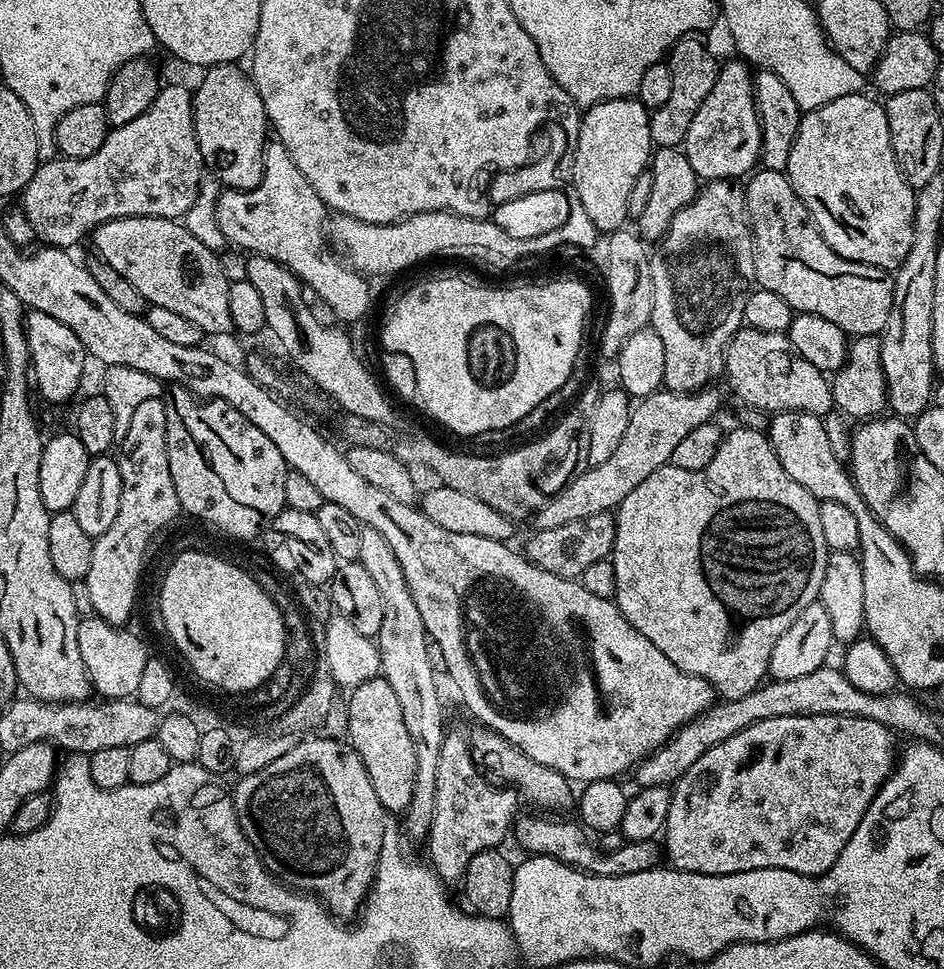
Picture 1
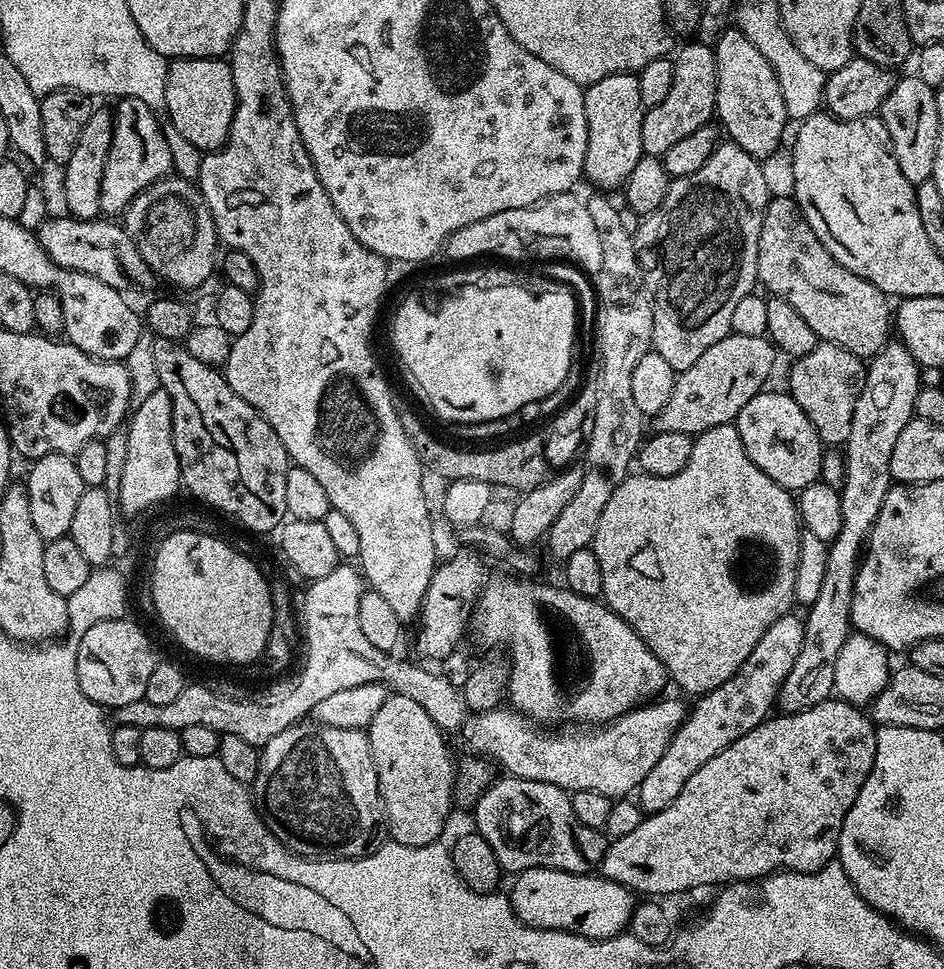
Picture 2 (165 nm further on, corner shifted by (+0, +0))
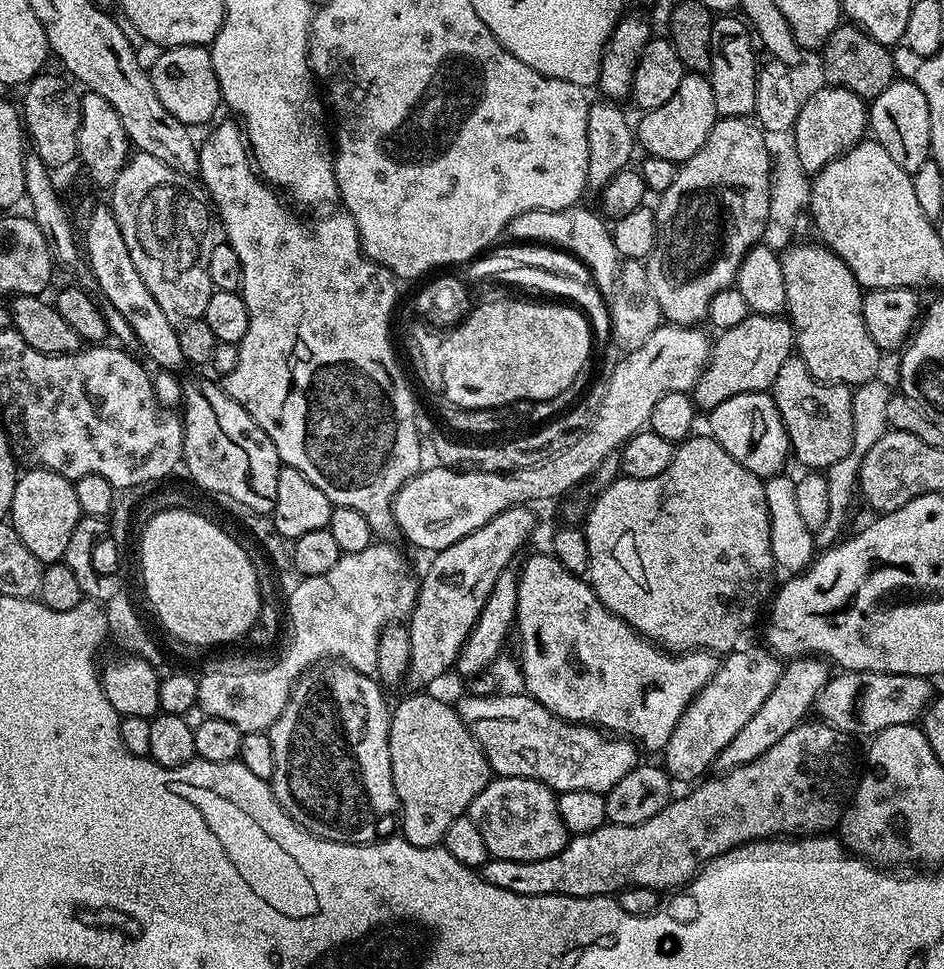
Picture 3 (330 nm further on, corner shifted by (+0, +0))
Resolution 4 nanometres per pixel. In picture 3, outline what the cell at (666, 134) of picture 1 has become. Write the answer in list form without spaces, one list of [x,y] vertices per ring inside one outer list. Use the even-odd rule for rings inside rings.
[[[688,72],[683,78],[682,83],[678,85],[678,90],[674,90],[674,94],[665,102],[663,106],[658,106],[654,110],[643,113],[644,120],[635,121],[634,131],[639,147],[644,148],[649,157],[657,156],[663,160],[674,162],[677,166],[689,160],[694,154],[698,154],[698,150],[702,150],[702,142],[706,142],[706,138],[710,134],[710,130],[716,124],[718,119],[716,115],[716,107],[714,106],[714,90],[712,84],[708,81],[707,75],[698,72]]]

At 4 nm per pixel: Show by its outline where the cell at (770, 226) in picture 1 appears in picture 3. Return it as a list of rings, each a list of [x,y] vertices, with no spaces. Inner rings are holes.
[[[792,242],[779,253],[782,278],[786,282],[787,319],[792,321],[792,334],[795,351],[804,359],[810,374],[825,384],[846,384],[859,386],[877,379],[882,353],[879,346],[870,338],[862,314],[864,292],[854,274],[831,248],[823,243],[798,244]]]

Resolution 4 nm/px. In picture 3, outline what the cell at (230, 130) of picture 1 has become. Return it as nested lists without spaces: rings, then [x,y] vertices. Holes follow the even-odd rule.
[[[183,44],[177,48],[163,49],[159,54],[161,56],[153,64],[150,64],[152,85],[154,86],[154,94],[158,94],[158,102],[162,102],[162,106],[166,106],[166,110],[170,110],[170,114],[174,114],[174,118],[178,118],[178,122],[189,126],[206,123],[219,108],[222,108],[220,87],[218,86],[218,78],[214,74],[211,51],[199,44]]]

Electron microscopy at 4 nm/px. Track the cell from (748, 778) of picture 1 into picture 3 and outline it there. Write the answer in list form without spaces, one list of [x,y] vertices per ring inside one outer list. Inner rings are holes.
[[[805,722],[799,724],[794,730],[790,730],[790,734],[785,734],[775,746],[770,746],[770,750],[766,750],[766,754],[762,754],[762,758],[758,758],[754,762],[746,762],[746,766],[732,768],[729,772],[712,774],[707,778],[701,779],[693,787],[697,787],[693,792],[688,792],[685,796],[677,795],[668,801],[666,807],[658,810],[658,814],[654,814],[654,818],[646,818],[646,822],[642,822],[638,826],[618,826],[617,824],[606,822],[601,828],[594,830],[590,834],[572,836],[569,839],[568,845],[562,850],[558,850],[558,854],[554,854],[550,858],[538,858],[538,862],[514,862],[510,858],[490,858],[483,866],[482,878],[486,882],[490,882],[490,886],[498,886],[498,890],[510,890],[510,894],[522,894],[523,896],[612,896],[633,884],[657,890],[665,890],[664,888],[668,888],[667,890],[679,890],[688,881],[696,877],[697,872],[700,871],[705,862],[713,860],[716,856],[726,854],[731,848],[750,844],[753,840],[799,838],[802,836],[818,836],[831,833],[839,825],[841,818],[844,817],[844,810],[848,807],[854,795],[854,781],[857,779],[858,772],[852,769],[853,741],[848,733],[834,730],[829,724],[823,722],[812,723]]]

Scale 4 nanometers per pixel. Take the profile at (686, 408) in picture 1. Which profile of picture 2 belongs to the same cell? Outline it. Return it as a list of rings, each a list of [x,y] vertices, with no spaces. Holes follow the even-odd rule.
[[[732,332],[726,338],[714,342],[690,370],[679,373],[674,382],[674,390],[670,390],[670,402],[662,406],[662,410],[654,417],[655,431],[658,432],[685,432],[687,436],[695,437],[701,432],[710,430],[714,426],[722,426],[735,421],[736,415],[758,393],[765,391],[768,375],[776,364],[778,353],[775,344],[768,339],[767,335],[751,336],[750,334],[738,334]]]

